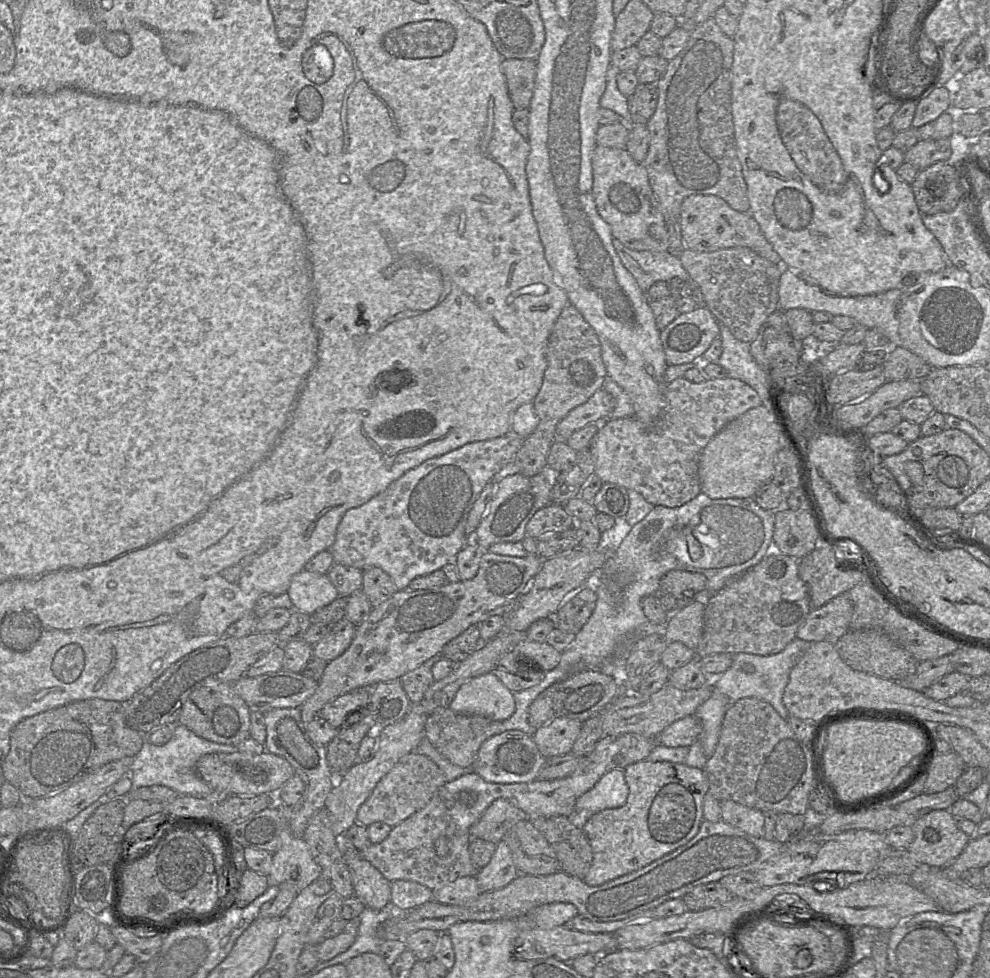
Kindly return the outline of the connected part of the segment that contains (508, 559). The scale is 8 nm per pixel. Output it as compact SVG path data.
M486 551L476 575L470 580L394 592L387 600L373 607L369 615L356 626L354 638L345 652L327 663L316 691L299 708L303 723L319 717L319 712L327 703L352 690L399 680L404 674L440 654L445 644L471 625L495 615L507 618L526 595L543 561L539 555L516 557Z

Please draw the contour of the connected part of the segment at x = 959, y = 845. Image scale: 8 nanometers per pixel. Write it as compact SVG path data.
M950 810L930 811L912 819L910 825L914 840L908 851L920 866L946 867L970 841L958 828L957 819Z

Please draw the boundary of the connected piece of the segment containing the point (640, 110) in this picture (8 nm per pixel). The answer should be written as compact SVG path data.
M639 83L634 92L627 96L627 106L630 115L630 125L646 125L654 114L658 101L657 83Z

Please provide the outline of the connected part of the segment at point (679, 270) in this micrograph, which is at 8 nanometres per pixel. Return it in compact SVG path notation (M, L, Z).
M613 237L612 244L622 264L632 274L644 293L657 281L669 281L674 277L687 281L690 285L694 280L682 266L678 257L667 251L637 251L624 246Z

